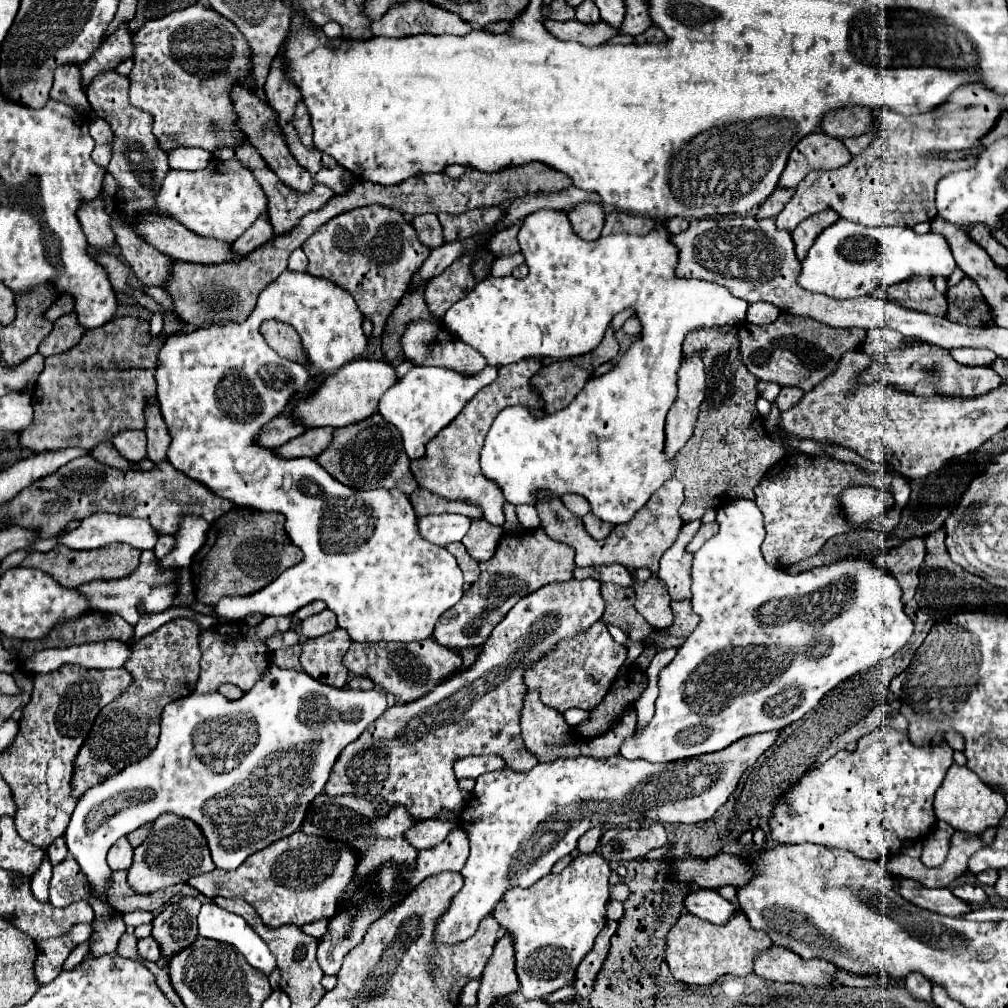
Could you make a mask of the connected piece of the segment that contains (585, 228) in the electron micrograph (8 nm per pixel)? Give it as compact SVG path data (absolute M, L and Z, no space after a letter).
M579 204L569 210L569 220L575 232L585 240L597 240L605 222L601 204Z

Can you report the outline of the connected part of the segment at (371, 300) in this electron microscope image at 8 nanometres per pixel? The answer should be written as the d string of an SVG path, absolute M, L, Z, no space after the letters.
M379 204L355 208L331 218L303 244L303 250L309 258L307 272L329 278L353 294L359 310L373 322L373 336L383 334L387 316L391 316L395 304L409 290L415 272L431 254L417 240L411 222L401 212Z

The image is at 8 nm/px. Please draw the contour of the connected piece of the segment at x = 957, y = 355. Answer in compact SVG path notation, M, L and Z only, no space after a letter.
M955 348L951 350L951 354L957 362L971 366L989 366L997 358L991 350L975 350L975 348Z

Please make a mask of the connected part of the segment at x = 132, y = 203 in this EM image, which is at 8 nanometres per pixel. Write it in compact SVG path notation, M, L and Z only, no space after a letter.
M111 68L111 72L99 72L91 82L91 88L87 88L87 98L95 114L107 120L113 130L113 158L107 170L121 184L121 192L115 196L117 210L127 214L147 210L159 212L153 204L153 196L169 170L167 154L159 148L159 142L151 132L153 118L129 102L129 78L119 74L115 68Z

